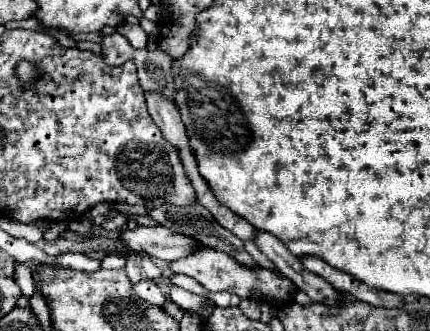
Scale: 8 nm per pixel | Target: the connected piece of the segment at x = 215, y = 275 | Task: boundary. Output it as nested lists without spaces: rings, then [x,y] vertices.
[[[201,247],[201,249],[197,249],[197,253],[191,253],[189,257],[181,257],[177,261],[171,261],[169,267],[175,273],[183,273],[183,275],[193,277],[207,291],[213,291],[213,293],[215,291],[227,291],[227,293],[239,295],[241,299],[255,299],[255,293],[257,293],[257,295],[265,295],[265,297],[275,299],[275,301],[289,301],[297,291],[293,281],[289,281],[285,277],[279,277],[269,269],[243,267],[233,257],[229,257],[229,255],[221,253],[221,251],[213,251],[209,247]]]

